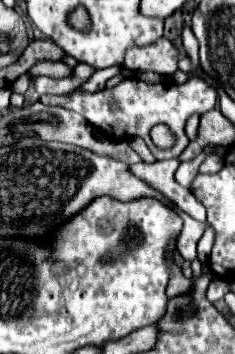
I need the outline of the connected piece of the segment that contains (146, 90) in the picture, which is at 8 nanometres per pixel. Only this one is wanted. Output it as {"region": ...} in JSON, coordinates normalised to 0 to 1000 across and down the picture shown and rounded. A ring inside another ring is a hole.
{"region":[[[536,220],[485,249],[443,249],[426,260],[349,260],[315,254],[272,271],[170,271],[170,288],[213,299],[272,299],[289,311],[315,311],[349,322],[391,356],[409,356],[426,373],[451,373],[468,390],[545,390],[545,384],[596,384],[630,418],[672,435],[672,452],[698,446],[757,446],[774,424],[800,412],[800,384],[783,373],[783,350],[817,322],[868,322],[919,299],[928,266],[919,243],[885,237],[868,220],[809,220],[783,237],[749,232],[672,232],[672,237],[621,237],[596,220]],[[664,350],[715,350],[732,373],[749,379],[749,407],[723,424],[655,418],[638,395],[638,362]]]}

